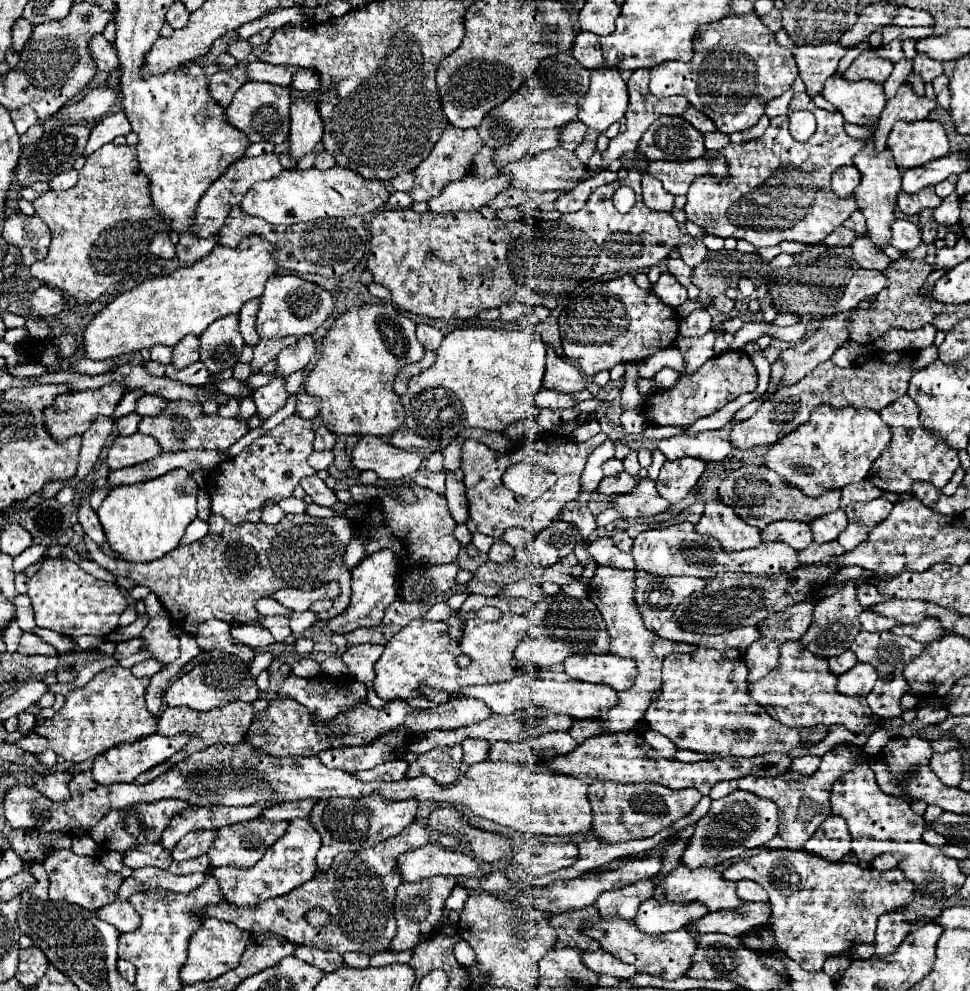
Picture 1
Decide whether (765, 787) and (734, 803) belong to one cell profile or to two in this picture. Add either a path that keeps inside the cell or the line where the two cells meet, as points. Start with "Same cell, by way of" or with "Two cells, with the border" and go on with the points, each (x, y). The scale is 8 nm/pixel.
Two cells, with the border (712, 800), (728, 796), (731, 792), (737, 790), (746, 790), (750, 793), (758, 794), (758, 797), (768, 801)

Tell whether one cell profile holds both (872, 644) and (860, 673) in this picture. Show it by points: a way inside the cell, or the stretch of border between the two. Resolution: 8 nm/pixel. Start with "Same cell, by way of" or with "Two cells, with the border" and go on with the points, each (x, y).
Two cells, with the border (858, 663), (870, 664), (871, 666), (874, 666), (878, 672), (878, 678), (875, 682), (874, 688), (873, 690), (871, 690), (871, 693), (866, 697)

